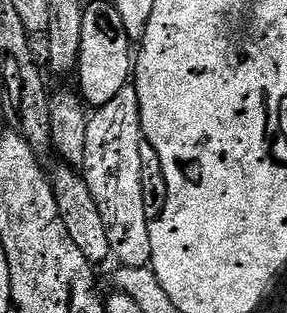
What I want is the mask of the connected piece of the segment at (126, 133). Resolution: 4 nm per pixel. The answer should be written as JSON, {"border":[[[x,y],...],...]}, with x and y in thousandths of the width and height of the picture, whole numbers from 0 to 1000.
{"border":[[[463,275],[422,284],[366,339],[328,348],[324,367],[303,387],[303,425],[296,428],[296,518],[282,540],[282,559],[300,575],[310,607],[324,620],[324,645],[338,645],[338,671],[352,671],[352,696],[366,696],[366,735],[380,735],[380,786],[387,815],[432,856],[505,856],[526,840],[526,764],[519,760],[519,687],[512,690],[512,639],[498,629],[498,473],[505,486],[505,450],[498,441],[498,406],[484,374],[484,329],[477,326],[477,288]]]}

